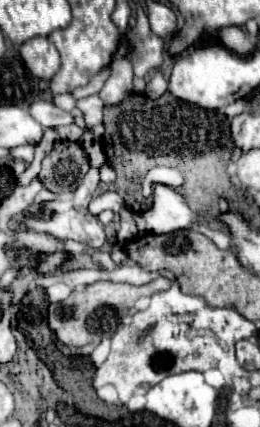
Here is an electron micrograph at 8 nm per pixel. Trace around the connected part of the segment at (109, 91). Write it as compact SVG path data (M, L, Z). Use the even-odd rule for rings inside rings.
M116 56L110 64L110 76L98 96L104 104L120 104L132 92L132 64L126 56Z

